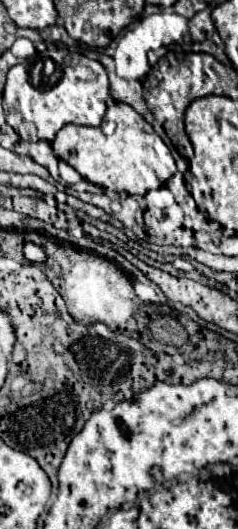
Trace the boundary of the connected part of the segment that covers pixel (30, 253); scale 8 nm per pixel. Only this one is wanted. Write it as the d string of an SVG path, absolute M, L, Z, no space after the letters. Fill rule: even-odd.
M27 242L25 248L23 248L23 252L25 252L25 258L31 260L31 262L45 262L45 252L43 252L43 248L39 248L39 246L33 244L33 242Z

